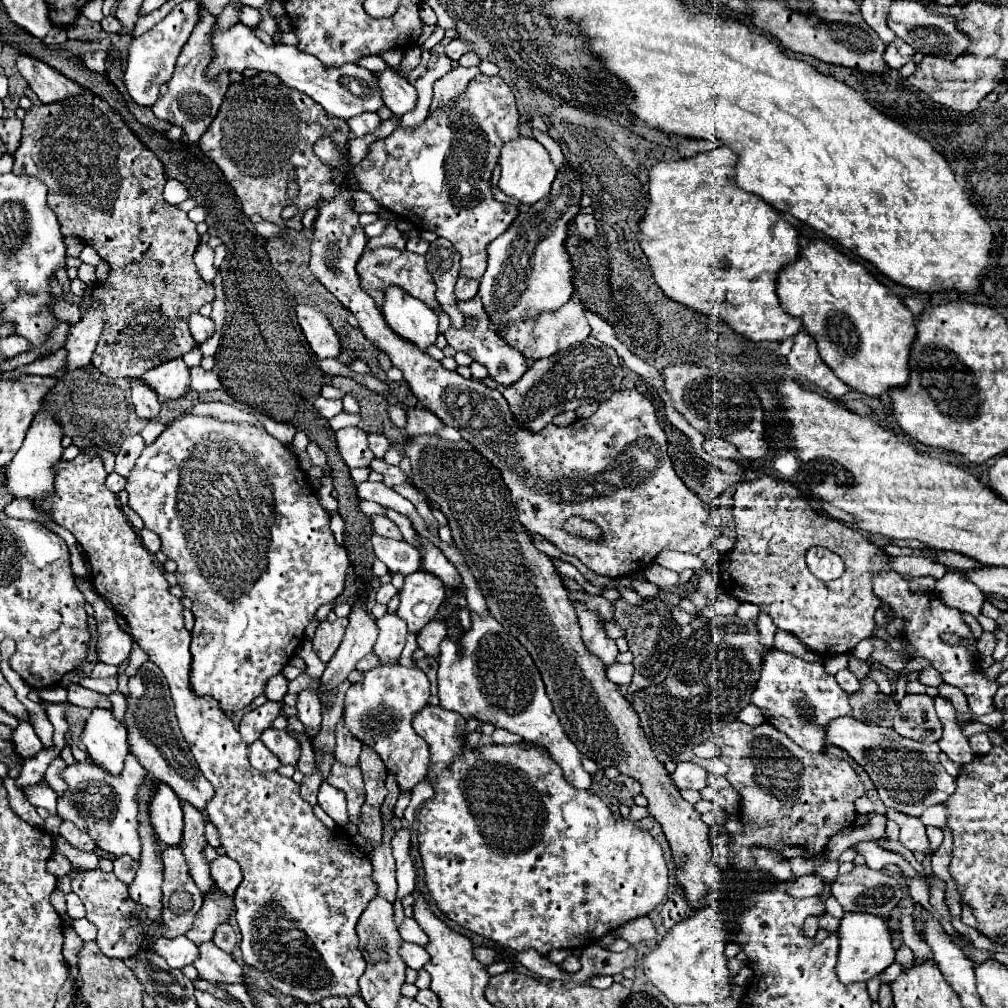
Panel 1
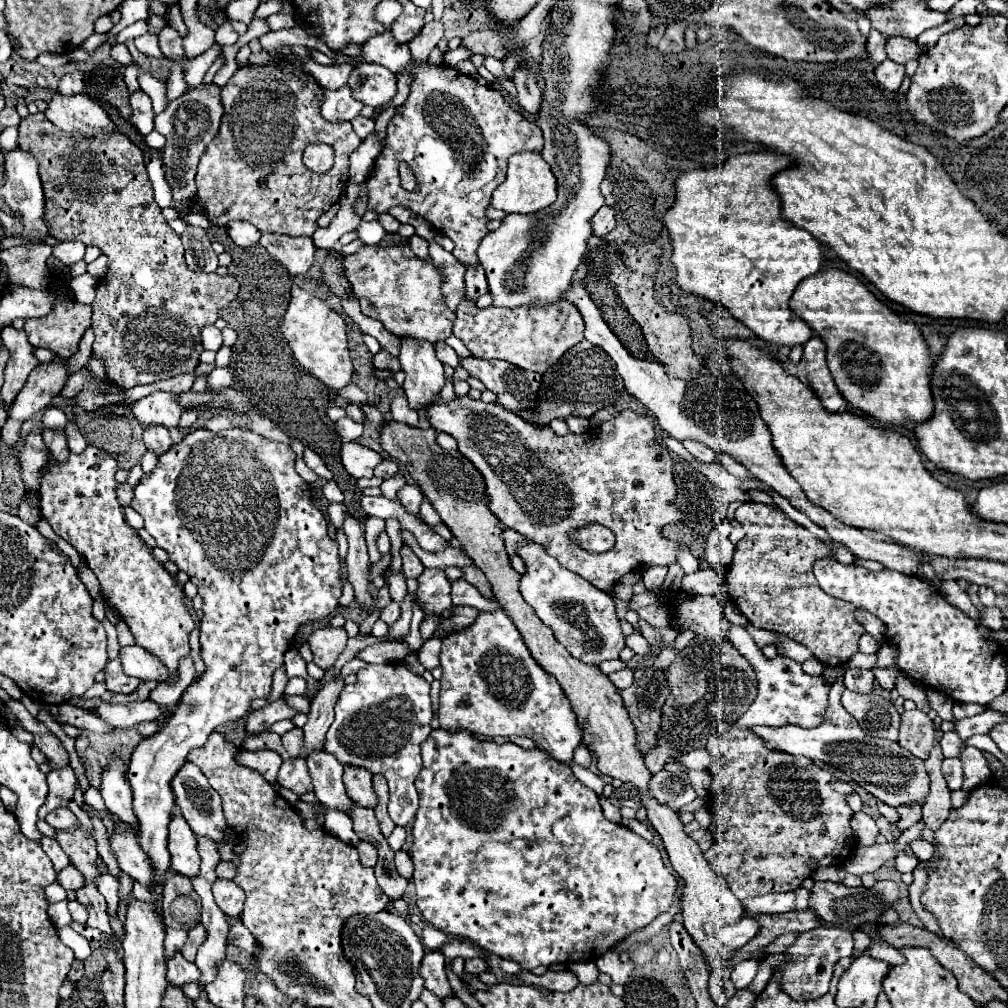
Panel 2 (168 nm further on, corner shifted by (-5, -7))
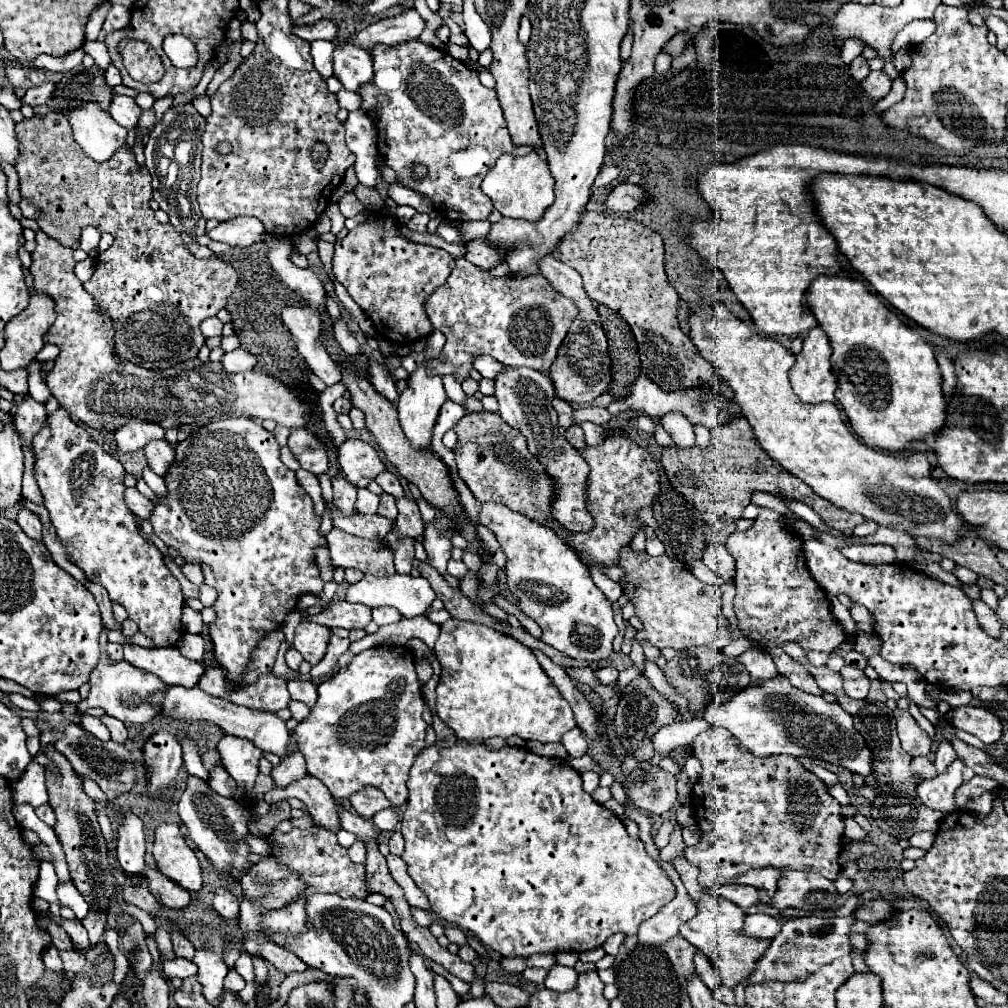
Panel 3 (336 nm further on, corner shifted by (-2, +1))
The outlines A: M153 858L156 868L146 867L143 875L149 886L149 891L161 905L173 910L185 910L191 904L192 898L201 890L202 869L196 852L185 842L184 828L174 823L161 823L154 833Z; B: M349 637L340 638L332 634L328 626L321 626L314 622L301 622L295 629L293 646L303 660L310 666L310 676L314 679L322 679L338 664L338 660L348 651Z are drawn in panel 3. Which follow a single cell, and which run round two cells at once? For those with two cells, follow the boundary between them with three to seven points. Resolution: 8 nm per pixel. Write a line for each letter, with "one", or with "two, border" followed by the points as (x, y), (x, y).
A: two, border (156, 868), (175, 883), (193, 896)
B: two, border (331, 632), (325, 652), (312, 667)

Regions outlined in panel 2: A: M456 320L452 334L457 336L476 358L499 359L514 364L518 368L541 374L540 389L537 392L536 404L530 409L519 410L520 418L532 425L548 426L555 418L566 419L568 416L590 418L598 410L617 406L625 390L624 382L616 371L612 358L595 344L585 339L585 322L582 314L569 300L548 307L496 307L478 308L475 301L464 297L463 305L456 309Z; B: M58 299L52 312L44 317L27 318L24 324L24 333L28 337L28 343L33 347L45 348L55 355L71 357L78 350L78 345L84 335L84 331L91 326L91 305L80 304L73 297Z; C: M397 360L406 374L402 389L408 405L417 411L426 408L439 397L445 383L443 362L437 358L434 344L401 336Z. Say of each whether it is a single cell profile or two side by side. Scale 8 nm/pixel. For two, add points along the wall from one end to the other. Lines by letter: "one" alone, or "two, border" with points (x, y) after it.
A: two, border (584, 338), (568, 349), (541, 375)
B: one
C: one

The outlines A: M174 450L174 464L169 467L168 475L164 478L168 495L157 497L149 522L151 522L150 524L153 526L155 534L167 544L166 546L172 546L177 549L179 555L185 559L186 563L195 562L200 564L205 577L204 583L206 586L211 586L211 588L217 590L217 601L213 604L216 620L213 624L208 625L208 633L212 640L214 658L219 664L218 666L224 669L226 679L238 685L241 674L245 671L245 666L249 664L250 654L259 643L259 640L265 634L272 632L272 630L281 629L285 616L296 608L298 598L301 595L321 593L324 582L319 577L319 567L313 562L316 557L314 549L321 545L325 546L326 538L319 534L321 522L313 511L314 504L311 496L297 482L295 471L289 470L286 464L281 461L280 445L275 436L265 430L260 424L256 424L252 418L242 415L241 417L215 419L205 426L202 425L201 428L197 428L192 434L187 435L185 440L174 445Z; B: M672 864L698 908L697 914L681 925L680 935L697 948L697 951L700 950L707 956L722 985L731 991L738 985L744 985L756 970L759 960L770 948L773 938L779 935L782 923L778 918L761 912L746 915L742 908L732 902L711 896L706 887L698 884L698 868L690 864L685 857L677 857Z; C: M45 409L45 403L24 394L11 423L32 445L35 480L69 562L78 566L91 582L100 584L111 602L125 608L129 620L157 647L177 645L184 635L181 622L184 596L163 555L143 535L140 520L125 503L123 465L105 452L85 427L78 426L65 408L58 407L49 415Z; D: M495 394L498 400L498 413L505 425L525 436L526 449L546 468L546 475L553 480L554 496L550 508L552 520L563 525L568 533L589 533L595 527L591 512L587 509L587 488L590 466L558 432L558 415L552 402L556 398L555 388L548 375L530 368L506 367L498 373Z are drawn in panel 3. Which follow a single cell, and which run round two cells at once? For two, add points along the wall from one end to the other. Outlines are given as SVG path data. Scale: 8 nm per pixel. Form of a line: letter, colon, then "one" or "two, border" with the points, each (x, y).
A: one
B: two, border (746, 915), (743, 921), (743, 931), (747, 935), (756, 939), (772, 940)
C: two, border (48, 415), (42, 423), (40, 430), (31, 438), (31, 443)
D: one

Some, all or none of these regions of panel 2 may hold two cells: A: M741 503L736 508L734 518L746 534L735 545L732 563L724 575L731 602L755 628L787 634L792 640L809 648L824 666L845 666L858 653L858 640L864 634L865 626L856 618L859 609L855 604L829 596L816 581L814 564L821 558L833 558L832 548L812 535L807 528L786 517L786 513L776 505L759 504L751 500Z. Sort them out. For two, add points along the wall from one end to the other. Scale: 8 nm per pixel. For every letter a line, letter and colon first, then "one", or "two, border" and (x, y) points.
A: one

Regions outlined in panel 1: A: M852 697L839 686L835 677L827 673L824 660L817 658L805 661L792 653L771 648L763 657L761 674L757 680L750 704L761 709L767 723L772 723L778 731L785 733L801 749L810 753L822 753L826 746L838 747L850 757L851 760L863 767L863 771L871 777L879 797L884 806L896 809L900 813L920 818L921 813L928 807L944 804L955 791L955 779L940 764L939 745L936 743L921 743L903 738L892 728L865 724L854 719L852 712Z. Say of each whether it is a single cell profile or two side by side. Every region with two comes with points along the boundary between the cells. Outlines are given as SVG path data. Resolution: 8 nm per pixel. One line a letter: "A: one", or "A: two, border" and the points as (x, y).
A: two, border (851, 715), (842, 714), (836, 716), (826, 724), (824, 736), (826, 745)

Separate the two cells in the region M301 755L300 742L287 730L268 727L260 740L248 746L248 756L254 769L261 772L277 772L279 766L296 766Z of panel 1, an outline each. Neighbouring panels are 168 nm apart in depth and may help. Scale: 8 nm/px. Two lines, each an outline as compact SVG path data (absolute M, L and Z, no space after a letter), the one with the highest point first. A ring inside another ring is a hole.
M268 727L261 734L260 741L283 765L297 765L301 755L301 744L291 733L287 733L287 730Z
M260 740L254 741L248 746L248 756L254 769L261 772L277 772L282 763L267 749Z

